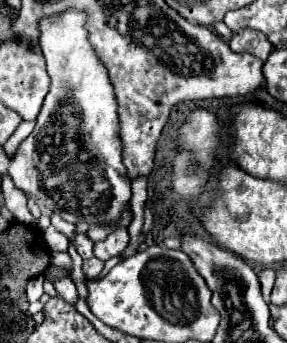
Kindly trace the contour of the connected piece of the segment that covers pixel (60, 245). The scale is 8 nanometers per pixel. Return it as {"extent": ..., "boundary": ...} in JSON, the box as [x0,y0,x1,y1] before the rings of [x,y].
{"extent":[42,225,68,251],"boundary":[[[52,225],[42,231],[42,237],[44,237],[46,245],[50,247],[50,251],[66,251],[68,249],[68,239],[62,233],[58,233]]]}

